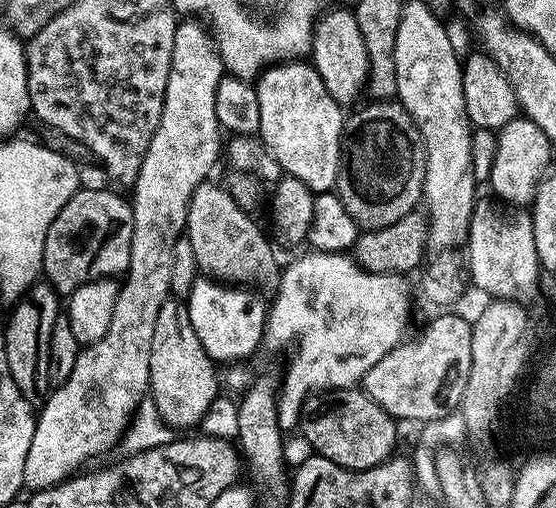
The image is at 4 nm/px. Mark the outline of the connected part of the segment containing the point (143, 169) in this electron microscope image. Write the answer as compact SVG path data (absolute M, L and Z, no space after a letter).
M189 17L184 21L178 22L175 29L175 39L173 41L173 48L171 49L171 69L167 73L167 89L163 97L163 109L159 117L159 125L155 129L155 133L151 137L151 141L147 145L145 155L141 159L139 165L139 173L137 180L131 185L133 191L133 199L131 198L131 206L133 208L133 228L131 229L131 249L129 250L129 265L123 275L123 282L120 284L117 292L117 300L115 301L115 309L111 321L107 325L107 331L103 333L103 337L94 343L82 346L77 353L77 360L71 369L71 375L67 377L62 383L56 384L48 392L47 398L44 400L45 408L40 408L37 415L37 424L35 425L35 433L31 437L31 449L27 449L27 459L25 461L25 477L23 480L24 486L29 489L40 489L43 487L52 487L55 483L60 483L68 478L77 469L80 463L85 462L91 458L92 455L97 455L100 451L105 451L113 442L115 444L125 434L126 427L136 409L137 404L141 403L146 398L149 389L149 366L151 365L151 337L155 337L155 317L159 317L159 309L165 304L166 299L170 298L171 292L169 286L171 285L171 261L173 260L173 246L175 241L182 234L185 218L189 212L189 201L193 196L193 191L198 184L206 182L209 170L217 163L217 154L219 156L223 151L222 130L218 126L216 119L216 85L219 84L223 78L223 68L221 59L217 56L217 49L213 42L213 36L204 26L201 27L196 18Z

